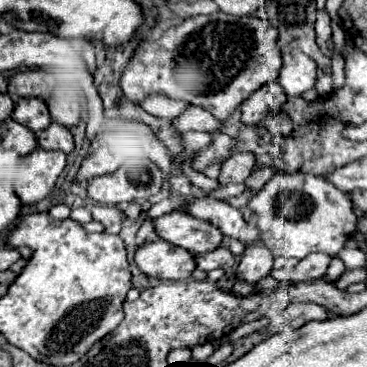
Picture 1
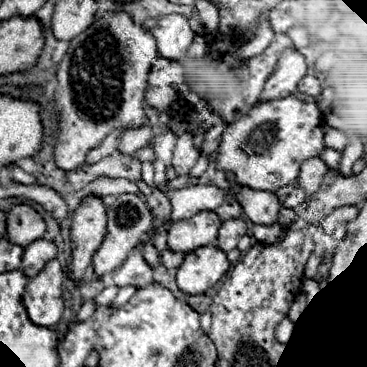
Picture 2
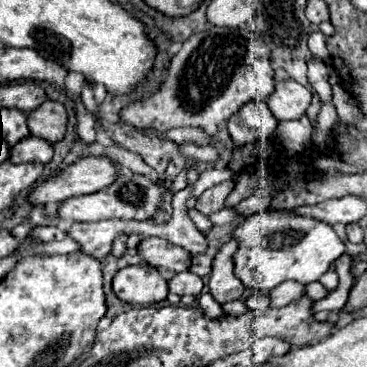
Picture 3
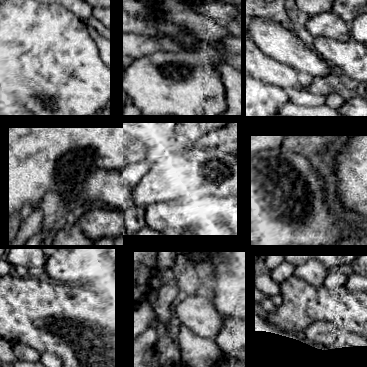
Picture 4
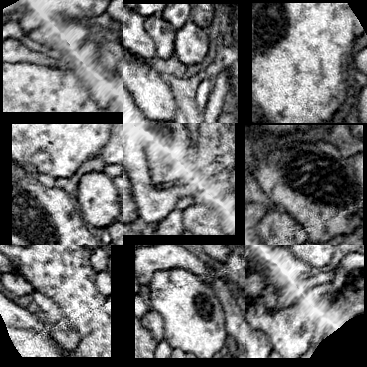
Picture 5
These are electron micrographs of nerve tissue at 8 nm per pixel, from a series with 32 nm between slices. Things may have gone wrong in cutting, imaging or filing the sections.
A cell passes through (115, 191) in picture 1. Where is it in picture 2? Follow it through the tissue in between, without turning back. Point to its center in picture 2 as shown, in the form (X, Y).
(130, 223)

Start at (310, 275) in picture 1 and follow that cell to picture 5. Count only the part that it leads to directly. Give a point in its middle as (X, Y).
(152, 321)

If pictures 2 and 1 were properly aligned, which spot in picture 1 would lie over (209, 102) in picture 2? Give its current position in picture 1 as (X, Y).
(286, 144)

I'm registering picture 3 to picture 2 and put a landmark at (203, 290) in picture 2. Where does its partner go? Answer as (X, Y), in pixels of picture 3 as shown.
(128, 297)

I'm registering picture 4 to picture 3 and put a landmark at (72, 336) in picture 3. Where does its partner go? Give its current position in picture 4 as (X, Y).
(13, 75)

